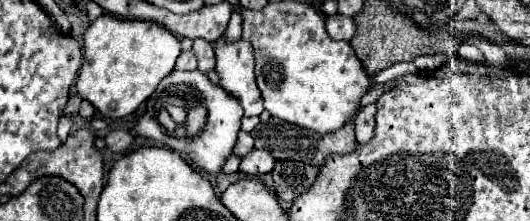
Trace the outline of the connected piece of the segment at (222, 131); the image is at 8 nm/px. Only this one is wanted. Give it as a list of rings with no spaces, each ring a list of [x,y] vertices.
[[[174,70],[172,76],[182,76],[182,84],[192,86],[192,88],[196,88],[200,92],[200,96],[204,100],[204,106],[208,110],[204,132],[200,132],[194,138],[176,138],[176,136],[170,136],[170,134],[166,134],[166,130],[160,126],[160,122],[156,118],[156,106],[150,106],[148,112],[138,122],[138,134],[142,134],[144,138],[152,138],[152,140],[164,142],[166,146],[170,146],[172,150],[176,150],[180,154],[188,154],[190,160],[192,160],[192,164],[198,170],[204,170],[204,174],[220,174],[220,168],[224,166],[224,162],[232,154],[232,148],[236,144],[236,136],[240,132],[240,118],[244,116],[244,112],[240,108],[240,102],[230,92],[226,92],[224,88],[218,88],[218,84],[212,84],[208,80],[208,76],[202,74],[200,70],[192,70],[192,72],[176,72]]]

